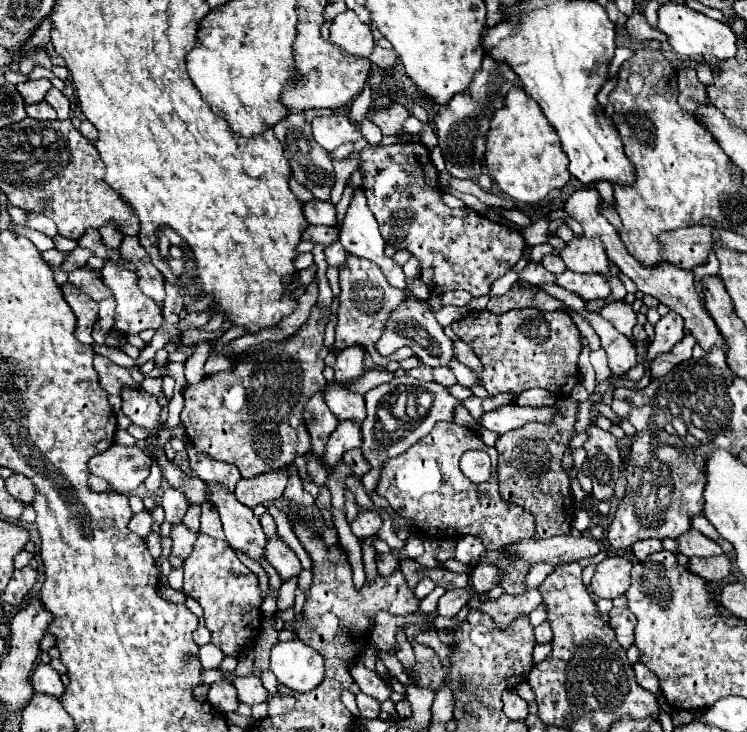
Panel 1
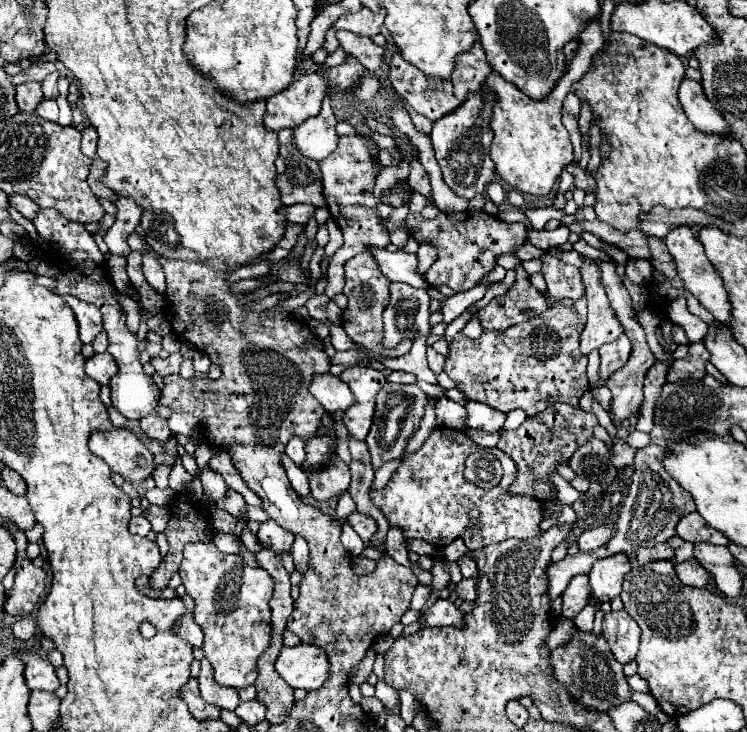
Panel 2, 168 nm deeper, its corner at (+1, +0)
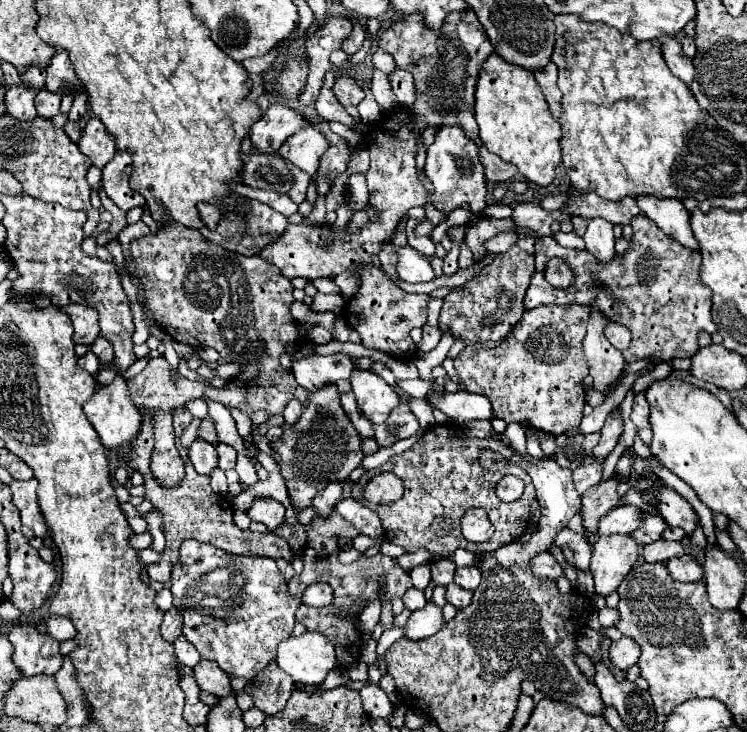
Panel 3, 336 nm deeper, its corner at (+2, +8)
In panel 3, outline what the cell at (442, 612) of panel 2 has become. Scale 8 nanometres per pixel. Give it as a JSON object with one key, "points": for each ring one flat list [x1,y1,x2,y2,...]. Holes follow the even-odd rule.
{"points":[[433,602,425,604,423,608,415,610,407,624,405,624,405,638,409,640,425,640,433,634,437,634,443,626,443,618,441,618,441,608,435,606]]}

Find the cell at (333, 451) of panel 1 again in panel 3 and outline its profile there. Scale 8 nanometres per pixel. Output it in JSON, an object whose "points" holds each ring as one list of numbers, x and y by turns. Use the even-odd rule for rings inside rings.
{"points":[[353,370,351,386,363,414,373,422,381,424,387,420,389,412,397,408,399,398,385,380,369,370]]}

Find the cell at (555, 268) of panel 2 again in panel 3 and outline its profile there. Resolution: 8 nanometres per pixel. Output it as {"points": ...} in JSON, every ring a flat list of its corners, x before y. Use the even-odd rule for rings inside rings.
{"points":[[639,214,631,220,631,224,633,224,633,236,629,248,625,250,624,259,618,259,616,256,609,264,599,263,587,250,573,250,559,246,553,240,553,236,539,238,535,242,535,254,533,254,535,272,531,276,531,284,525,294,525,310,537,308,541,304,585,304,595,307,609,320,619,322,631,330,629,350,623,352,627,364,657,352,661,352,661,356,665,356,667,360,675,356,691,358,699,350,697,344,699,332,709,332,709,334,717,332,717,326,711,320,711,290,703,286,699,280,701,254,669,238,647,216],[631,246,639,247,635,250],[553,256,567,260,567,264,575,270,577,286,571,286,567,290,557,290,545,282,543,278,545,262],[642,258,647,260,645,276,638,273,638,265],[596,281,600,282,604,289,598,287]]}

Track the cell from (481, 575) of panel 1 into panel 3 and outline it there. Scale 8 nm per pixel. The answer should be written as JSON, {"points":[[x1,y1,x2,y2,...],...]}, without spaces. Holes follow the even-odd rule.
{"points":[[451,582,451,584,447,586,445,598,447,598,447,602,453,604,457,610,467,608,467,606,471,604,471,592,465,590,465,588,461,588,461,586,457,586,455,582]]}

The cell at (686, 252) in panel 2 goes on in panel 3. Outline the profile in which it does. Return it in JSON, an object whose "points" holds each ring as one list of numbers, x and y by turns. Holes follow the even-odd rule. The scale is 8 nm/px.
{"points":[[637,196,635,202,641,208,641,212,649,220,653,220,667,236,673,236,679,244,685,244,691,250,699,250,699,242,691,232,689,212,679,200]]}

